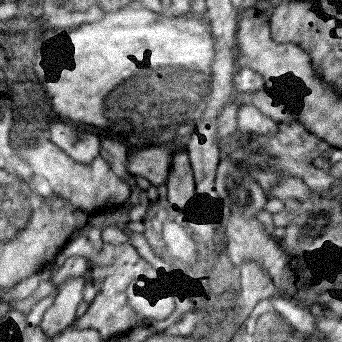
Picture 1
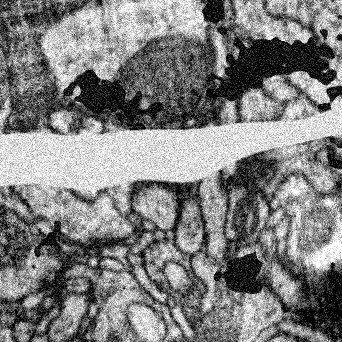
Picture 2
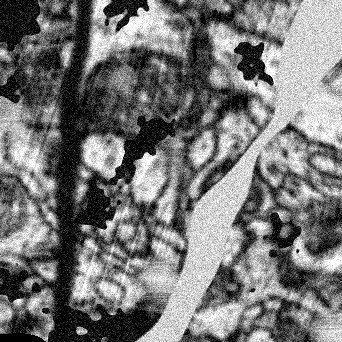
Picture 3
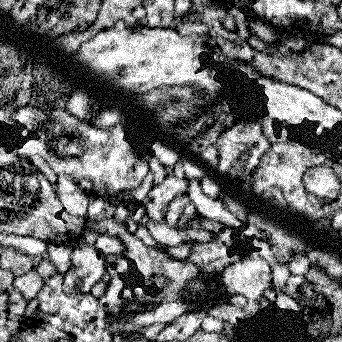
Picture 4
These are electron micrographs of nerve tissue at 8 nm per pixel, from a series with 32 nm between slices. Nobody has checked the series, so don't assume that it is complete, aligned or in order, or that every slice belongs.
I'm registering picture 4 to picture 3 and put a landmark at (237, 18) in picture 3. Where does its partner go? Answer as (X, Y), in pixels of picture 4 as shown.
(255, 60)

